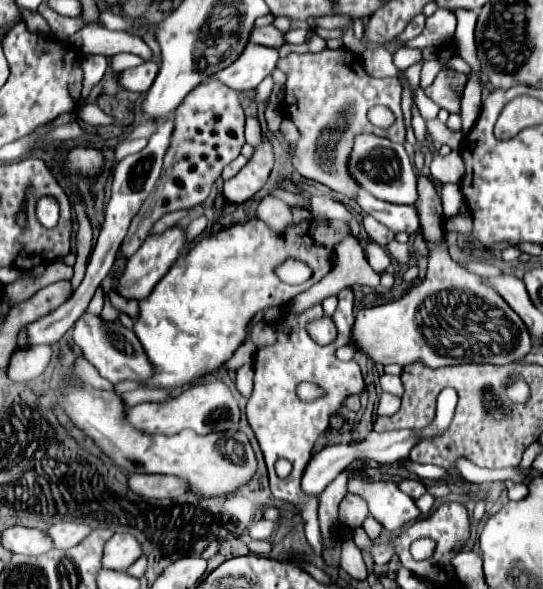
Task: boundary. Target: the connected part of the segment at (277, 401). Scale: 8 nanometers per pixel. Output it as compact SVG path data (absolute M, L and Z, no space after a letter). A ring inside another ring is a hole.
M344 289L338 293L338 307L332 315L332 321L336 325L336 339L328 345L318 345L312 341L312 337L306 337L306 325L322 319L322 307L312 307L304 311L302 315L294 315L288 311L288 307L282 309L282 319L276 321L278 327L278 341L276 345L262 347L256 353L254 359L254 391L246 405L246 417L248 423L260 443L260 449L264 453L268 475L270 475L270 491L276 499L282 499L286 503L292 503L298 507L302 519L304 519L304 531L306 539L312 545L314 553L322 553L322 535L318 527L318 497L306 495L300 487L300 479L304 473L304 467L310 461L314 441L320 433L328 429L328 417L340 409L342 399L350 393L362 393L364 391L364 379L360 373L358 363L354 361L338 361L334 351L346 343L350 343L350 329L354 323L354 293L352 289ZM300 381L310 381L320 385L326 391L326 397L314 402L302 402L296 393L294 385ZM278 459L288 459L292 463L292 473L286 479L280 479L274 473L274 463Z

